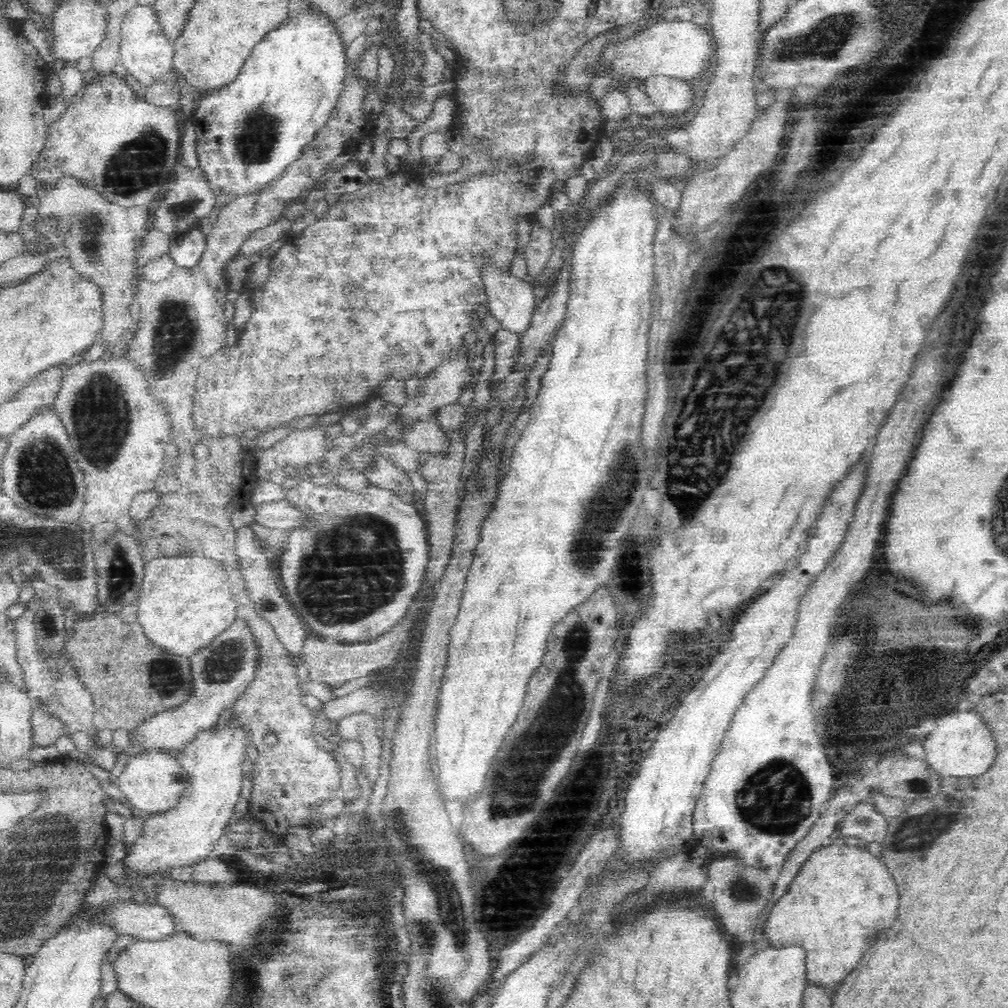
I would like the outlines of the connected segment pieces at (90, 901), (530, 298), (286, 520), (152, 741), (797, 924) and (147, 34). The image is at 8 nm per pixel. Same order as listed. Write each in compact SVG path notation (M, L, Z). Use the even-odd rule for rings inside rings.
M98 871L97 875L92 878L92 886L89 886L87 893L84 897L86 905L92 907L102 907L103 905L110 905L114 900L131 900L134 898L133 885L128 882L128 886L118 887L114 885L108 876Z
M487 252L480 254L482 264L480 264L480 277L484 280L484 293L486 293L486 306L489 312L501 322L510 332L522 334L532 318L532 312L536 308L536 296L534 295L534 286L528 278L520 280L512 276L510 268L502 268L495 264L493 260L487 258Z
M286 500L255 506L255 509L254 520L256 524L266 526L266 528L277 528L282 532L286 532L304 522L300 511L296 511L296 508L291 506Z
M237 618L224 634L219 634L206 648L188 657L192 674L192 692L184 702L174 708L157 712L144 720L128 734L128 748L133 753L144 750L179 753L187 748L200 731L214 729L220 724L220 714L234 706L236 698L246 690L256 674L258 651L254 645L254 635L244 619Z
M850 844L830 845L814 850L804 862L794 882L788 886L788 894L776 902L768 920L762 926L763 940L774 949L800 946L804 952L804 967L807 984L835 989L847 978L872 946L876 934L892 926L898 910L898 887L888 867L880 858L864 850L862 846Z
M136 5L123 19L120 38L120 64L126 68L142 86L150 87L173 68L174 43L161 30L155 11L148 6Z

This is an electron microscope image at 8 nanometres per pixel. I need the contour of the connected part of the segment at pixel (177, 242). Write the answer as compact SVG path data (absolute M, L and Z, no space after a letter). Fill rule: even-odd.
M195 225L186 232L171 235L169 255L182 268L192 268L200 262L207 244L207 231Z

